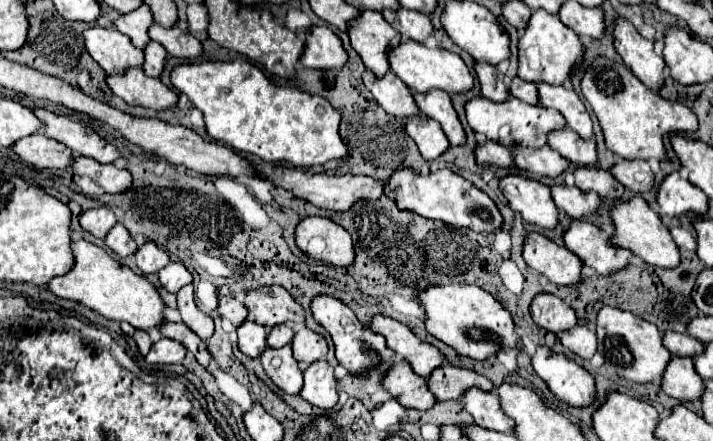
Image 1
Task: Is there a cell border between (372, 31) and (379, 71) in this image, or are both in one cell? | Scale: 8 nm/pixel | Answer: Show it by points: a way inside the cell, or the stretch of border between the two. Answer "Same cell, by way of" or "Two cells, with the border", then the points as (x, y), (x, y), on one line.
Same cell, by way of (380, 35), (373, 58)

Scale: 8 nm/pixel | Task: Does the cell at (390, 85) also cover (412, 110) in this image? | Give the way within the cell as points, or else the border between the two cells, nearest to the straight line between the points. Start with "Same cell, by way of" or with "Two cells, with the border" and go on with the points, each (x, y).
Same cell, by way of (398, 102)

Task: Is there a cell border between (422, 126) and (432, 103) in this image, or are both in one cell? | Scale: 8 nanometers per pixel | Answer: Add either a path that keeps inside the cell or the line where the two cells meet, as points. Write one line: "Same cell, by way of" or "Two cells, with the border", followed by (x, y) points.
Two cells, with the border (420, 113), (439, 122), (450, 142), (450, 146)

